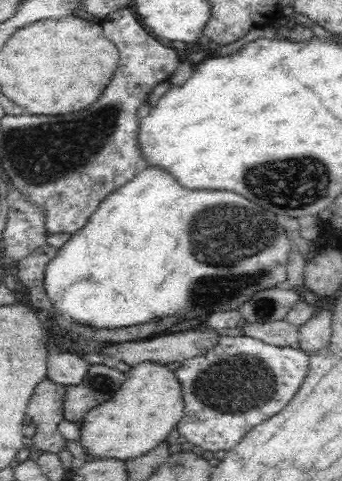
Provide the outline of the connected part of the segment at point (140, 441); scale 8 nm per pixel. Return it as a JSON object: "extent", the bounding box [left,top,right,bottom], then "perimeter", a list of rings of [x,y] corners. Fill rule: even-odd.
{"extent":[81,361,184,461],"perimeter":[[[145,361],[131,367],[126,373],[127,379],[122,383],[121,389],[105,403],[91,408],[85,415],[85,427],[81,427],[81,445],[87,453],[97,455],[101,459],[117,459],[125,461],[145,455],[159,442],[165,442],[173,427],[184,415],[184,398],[182,397],[181,384],[177,383],[177,376],[168,365],[156,361]]]}

